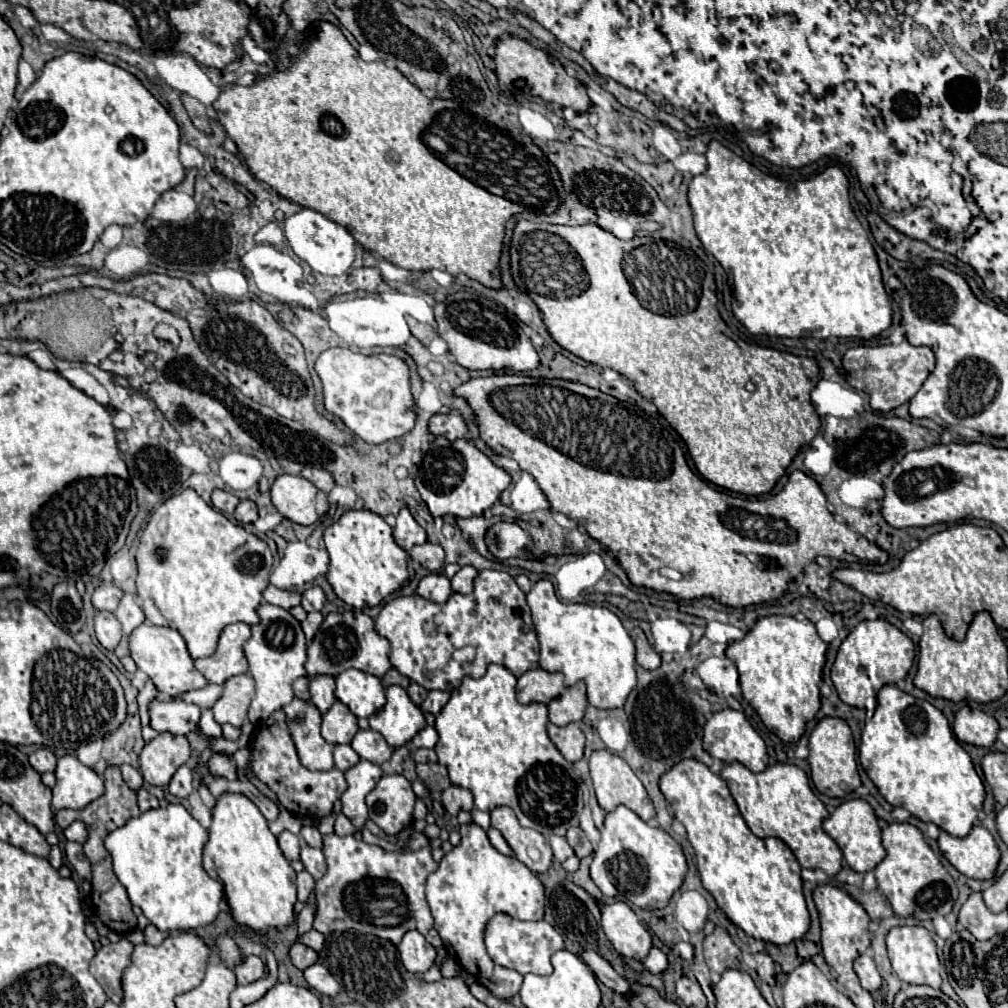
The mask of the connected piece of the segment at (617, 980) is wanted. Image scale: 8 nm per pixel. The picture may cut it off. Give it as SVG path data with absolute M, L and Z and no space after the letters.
M584 949L584 951L580 953L580 959L594 971L594 975L598 977L598 981L602 981L606 987L618 991L620 995L626 995L626 993L630 991L628 981L626 981L622 975L618 975L618 973L612 969L612 965L610 965L604 957L600 957L596 951Z

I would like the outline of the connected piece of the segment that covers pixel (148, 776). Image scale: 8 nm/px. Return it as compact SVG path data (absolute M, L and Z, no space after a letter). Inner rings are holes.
M160 733L144 745L140 753L140 771L150 785L166 787L174 771L190 759L190 743L182 735Z

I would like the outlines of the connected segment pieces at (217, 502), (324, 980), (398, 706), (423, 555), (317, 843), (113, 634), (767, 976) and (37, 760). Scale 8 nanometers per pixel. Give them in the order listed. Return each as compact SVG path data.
M216 489L212 493L212 505L228 517L232 517L238 503L240 503L240 499L234 493L228 493L228 491L222 491L222 489Z
M314 963L310 965L306 971L304 971L304 979L308 981L308 985L312 989L316 989L318 993L322 995L330 995L330 997L336 997L338 991L340 991L340 985L338 981L332 977L332 973L320 965L320 963Z
M400 685L386 689L386 705L370 717L370 729L382 733L390 747L406 745L424 727L424 713Z
M430 541L424 545L416 545L410 551L410 557L428 571L438 571L444 567L444 549L440 545L430 545Z
M302 826L300 836L310 847L322 847L322 835L315 826Z
M106 611L96 613L94 631L96 631L96 639L100 641L100 645L108 651L114 651L116 645L120 643L120 639L122 639L122 629L120 629L118 619L112 613L106 613Z
M756 953L754 959L756 959L756 963L758 963L758 967L756 967L758 977L760 977L762 981L766 981L768 985L774 985L774 975L776 975L776 971L774 971L774 961L772 961L772 957L770 957L768 953Z
M38 749L30 755L30 765L40 773L54 771L56 769L56 755L50 749Z

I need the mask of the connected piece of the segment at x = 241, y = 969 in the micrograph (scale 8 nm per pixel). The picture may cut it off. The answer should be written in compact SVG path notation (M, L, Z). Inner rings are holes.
M248 955L242 959L242 963L234 967L234 975L238 979L238 985L248 985L252 981L258 981L264 975L264 963L256 955Z

